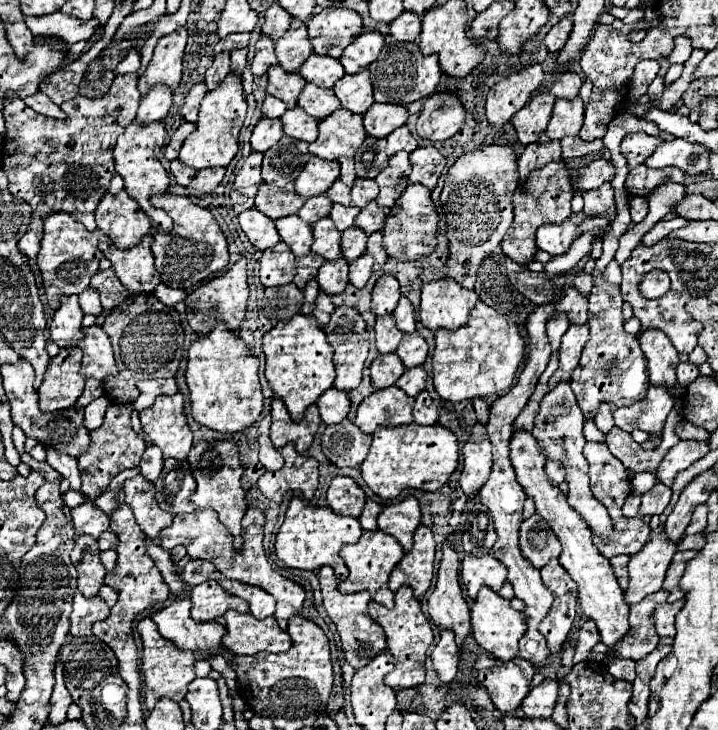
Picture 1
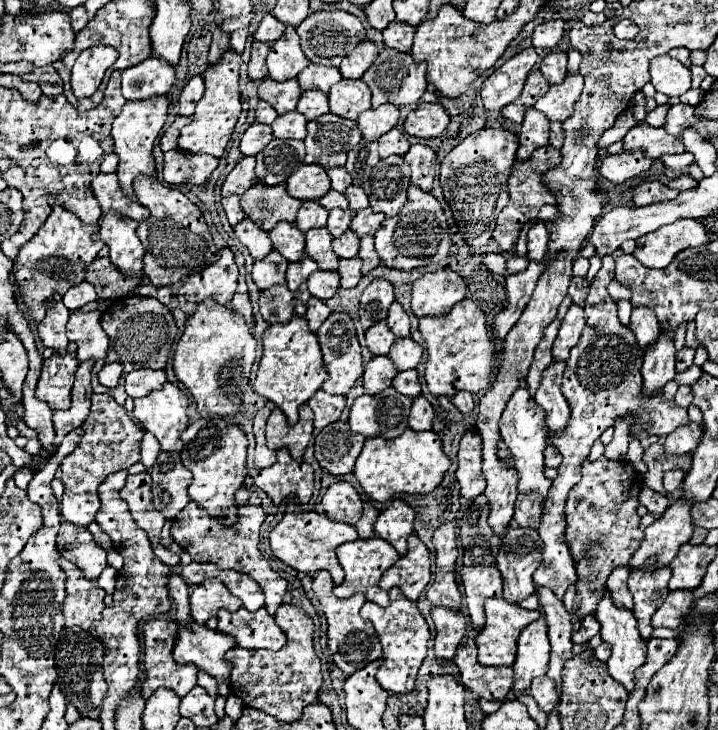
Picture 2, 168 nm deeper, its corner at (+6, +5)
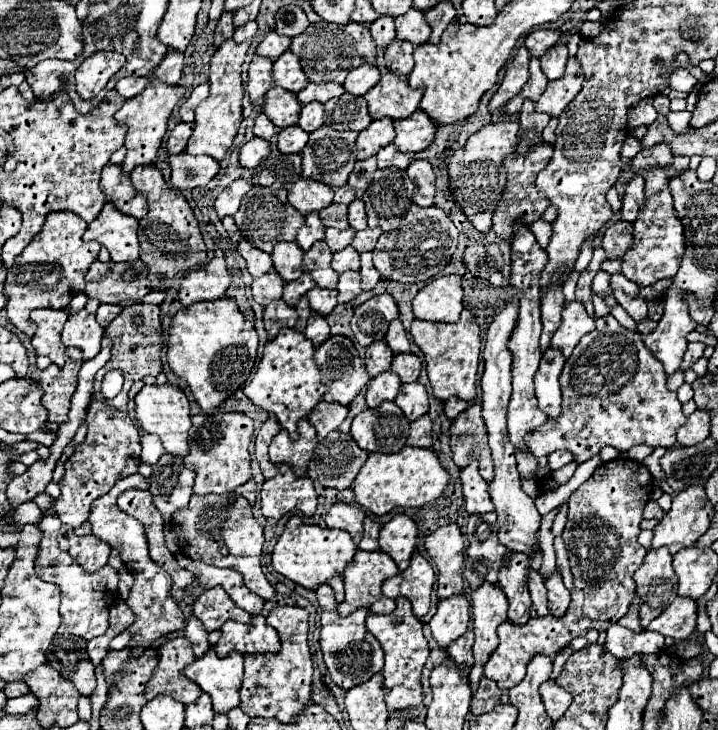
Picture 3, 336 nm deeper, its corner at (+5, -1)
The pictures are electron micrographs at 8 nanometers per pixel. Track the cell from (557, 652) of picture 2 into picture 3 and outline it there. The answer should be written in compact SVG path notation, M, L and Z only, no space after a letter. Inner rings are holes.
M532 571L528 577L528 591L534 603L534 609L538 615L552 615L548 609L548 595L546 595L546 587L542 581L542 575L538 571Z

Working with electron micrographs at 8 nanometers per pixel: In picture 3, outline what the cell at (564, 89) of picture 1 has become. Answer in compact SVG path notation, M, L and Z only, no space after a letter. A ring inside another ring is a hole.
M564 43L554 45L554 49L548 49L542 55L540 65L542 65L542 73L548 77L548 81L556 81L564 75L566 61L568 61L568 49Z

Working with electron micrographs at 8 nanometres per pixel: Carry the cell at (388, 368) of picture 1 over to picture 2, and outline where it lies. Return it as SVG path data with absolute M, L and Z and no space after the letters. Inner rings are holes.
M373 357L363 373L363 389L367 395L377 395L383 389L391 387L393 377L397 375L397 369L393 367L393 361L389 357Z

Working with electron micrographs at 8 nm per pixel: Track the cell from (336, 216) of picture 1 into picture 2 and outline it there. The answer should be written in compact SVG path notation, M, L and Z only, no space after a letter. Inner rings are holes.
M333 209L329 211L329 221L327 221L327 229L333 237L339 237L343 235L349 225L351 225L351 219L355 217L353 211L343 211L343 209Z

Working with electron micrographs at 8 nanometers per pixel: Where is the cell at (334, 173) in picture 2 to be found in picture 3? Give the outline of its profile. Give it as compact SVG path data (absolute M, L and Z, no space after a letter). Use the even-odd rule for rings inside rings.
M342 185L342 187L334 187L334 201L336 203L350 203L354 199L354 189L350 185Z

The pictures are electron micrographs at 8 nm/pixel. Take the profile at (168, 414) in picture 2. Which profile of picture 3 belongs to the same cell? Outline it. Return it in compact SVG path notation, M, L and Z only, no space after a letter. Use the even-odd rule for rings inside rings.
M164 383L164 385L144 385L138 395L134 397L136 401L136 421L142 431L154 433L160 437L164 443L166 453L184 457L188 453L188 429L190 429L190 403L188 397L174 385Z

